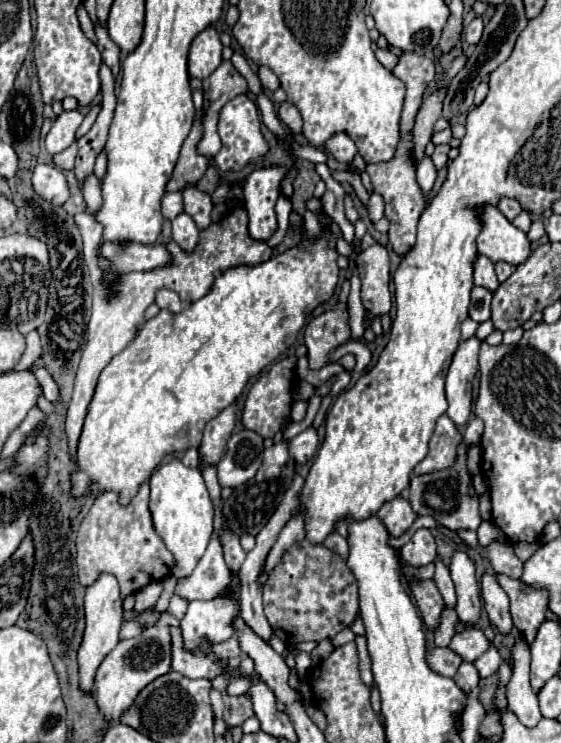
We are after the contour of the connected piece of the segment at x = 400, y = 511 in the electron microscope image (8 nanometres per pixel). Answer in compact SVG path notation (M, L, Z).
M396 496L394 500L388 500L376 512L376 516L386 524L388 532L394 538L400 538L402 534L406 534L412 528L412 524L418 520L418 514L412 510L410 500L402 498L402 496Z

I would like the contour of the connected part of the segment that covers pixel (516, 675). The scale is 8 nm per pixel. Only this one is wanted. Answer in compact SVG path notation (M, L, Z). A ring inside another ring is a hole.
M518 632L518 638L512 646L512 676L506 684L508 710L518 716L526 726L538 724L542 718L538 708L538 696L530 686L530 644L524 638L524 632Z

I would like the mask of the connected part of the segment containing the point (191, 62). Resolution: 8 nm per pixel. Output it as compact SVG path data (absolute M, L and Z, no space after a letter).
M214 26L202 30L190 46L188 54L188 72L194 78L204 80L210 76L222 62L222 42Z

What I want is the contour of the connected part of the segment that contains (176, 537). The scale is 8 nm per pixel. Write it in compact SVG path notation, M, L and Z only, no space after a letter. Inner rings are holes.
M180 460L162 464L150 476L150 512L156 532L162 536L166 548L174 554L172 574L188 576L202 558L214 534L214 504L206 490L198 468L188 468Z

